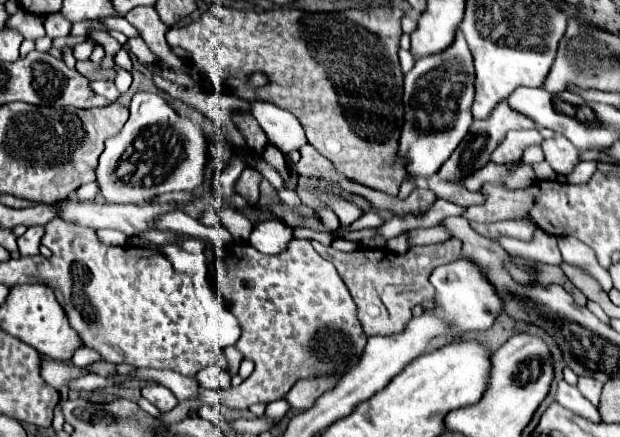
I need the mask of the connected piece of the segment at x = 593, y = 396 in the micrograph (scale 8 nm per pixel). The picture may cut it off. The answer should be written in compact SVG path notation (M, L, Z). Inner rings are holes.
M581 376L579 378L579 382L577 382L577 388L579 388L579 392L591 402L591 404L599 404L599 394L601 394L601 382L597 382L597 380L593 380L593 378L585 378L585 376Z

